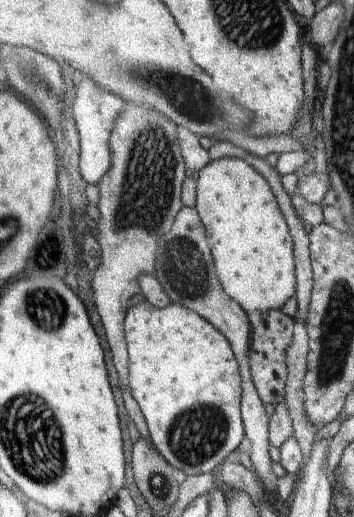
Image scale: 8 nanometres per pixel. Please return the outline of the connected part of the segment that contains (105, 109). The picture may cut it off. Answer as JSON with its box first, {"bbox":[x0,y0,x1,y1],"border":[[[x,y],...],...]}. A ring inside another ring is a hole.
{"bbox":[72,76,125,184],"border":[[[83,76],[81,83],[75,89],[72,104],[74,121],[80,136],[80,173],[87,184],[95,184],[111,166],[109,148],[110,134],[115,128],[120,112],[125,108],[125,102],[113,93],[99,88],[89,77]]]}

